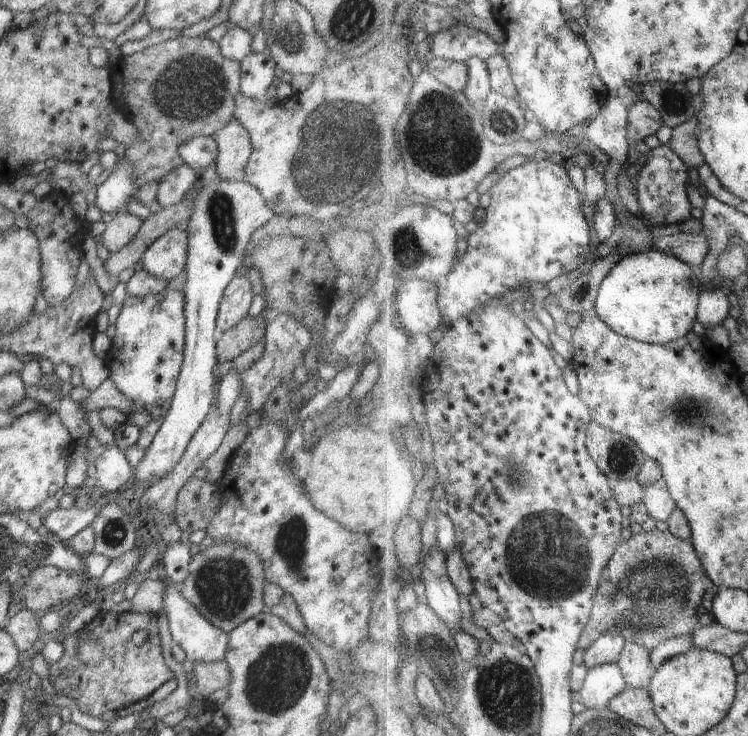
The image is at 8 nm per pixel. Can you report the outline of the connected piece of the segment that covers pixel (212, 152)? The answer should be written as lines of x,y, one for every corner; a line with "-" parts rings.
213,137
188,138
178,146
178,154
193,171
206,170
214,164
218,147

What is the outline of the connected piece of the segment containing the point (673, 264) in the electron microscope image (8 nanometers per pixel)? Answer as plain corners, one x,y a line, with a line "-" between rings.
660,250
625,256
602,283
595,314
621,335
650,344
675,344
693,333
702,286
687,262

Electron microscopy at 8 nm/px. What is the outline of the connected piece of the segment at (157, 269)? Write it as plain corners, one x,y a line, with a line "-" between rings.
175,227
157,238
143,252
143,269
160,280
180,276
188,260
188,234
184,227

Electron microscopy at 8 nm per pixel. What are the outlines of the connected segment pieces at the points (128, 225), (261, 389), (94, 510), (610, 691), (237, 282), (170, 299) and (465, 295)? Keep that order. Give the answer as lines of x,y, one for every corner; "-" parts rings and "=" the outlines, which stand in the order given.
128,212
113,215
110,222
100,236
103,245
111,254
122,250
140,230
143,220
=
286,314
271,315
263,338
264,354
242,376
243,386
249,394
248,404
254,413
262,411
268,395
272,394
278,386
288,385
292,381
294,370
297,366
302,366
303,358
312,344
311,333
306,326
302,326
300,320
296,320
292,316
286,316
=
99,504
90,505
83,509
78,507
51,509
43,514
44,526
48,528
49,533
55,534
62,542
68,542
84,528
92,526
98,516
98,509
=
610,662
591,668
584,688
579,693
588,709
606,708
610,700
614,700
628,687
622,666
619,662
=
236,276
230,281
218,308
216,320
218,334
234,328
248,317
252,298
254,298
252,284
247,276
=
165,290
155,295
142,297
126,294
124,298
121,312
116,319
116,326
114,326
116,334
102,362
109,370
109,379
116,384
116,388
126,398
130,398
132,404
138,406
138,411
152,408
158,404
162,405
174,396
183,364
186,340
184,305
184,293
174,290
=
531,159
523,165
510,168
501,177
494,188
494,202
488,207
490,220
470,236
470,252
462,259
462,264
450,274
446,282
440,284
440,304
444,310
444,316
452,322
462,320
478,306
490,302
486,296
486,282
512,282
516,280
530,280
530,282
552,282
556,277
578,270
580,266
592,263
592,234
594,230
588,222
588,216
584,214
584,200
576,184
572,182
566,166
558,164
553,159
536,161

